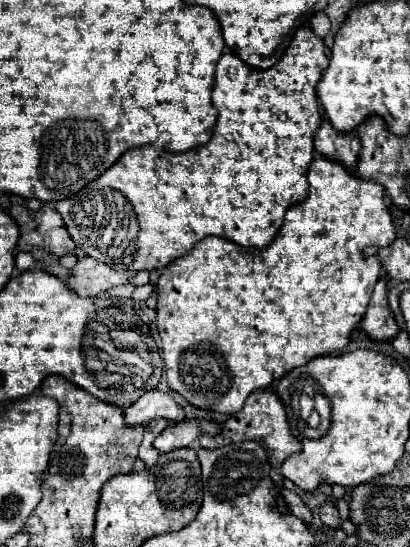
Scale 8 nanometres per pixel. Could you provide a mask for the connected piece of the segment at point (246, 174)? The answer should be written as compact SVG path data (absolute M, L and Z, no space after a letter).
M300 27L296 31L296 35L292 37L284 57L274 67L270 67L266 71L250 69L244 61L240 61L232 53L222 55L222 59L218 63L218 69L216 69L216 83L214 83L214 107L218 111L218 117L216 127L214 127L214 135L206 145L190 149L186 153L168 153L158 145L154 145L154 147L146 145L142 149L126 151L104 175L100 175L96 181L86 185L80 193L72 195L70 199L58 201L54 205L54 209L62 215L62 219L66 223L66 229L68 229L72 241L76 243L76 247L80 247L86 255L94 257L96 261L112 265L112 269L116 269L116 271L122 271L122 269L126 269L126 271L152 271L152 269L158 269L160 271L168 263L172 263L174 259L184 257L198 241L202 241L206 237L212 237L212 235L234 241L240 247L258 247L258 249L266 247L276 237L276 233L280 231L288 207L292 207L296 203L302 203L306 199L306 195L308 195L306 171L308 171L308 165L314 159L314 133L322 123L322 115L318 111L318 99L316 99L316 83L320 81L326 67L328 67L328 57L324 53L324 41L318 39L308 27Z

